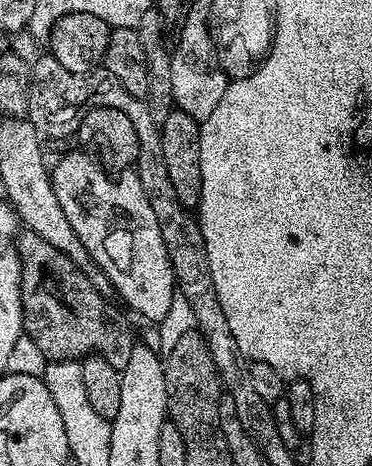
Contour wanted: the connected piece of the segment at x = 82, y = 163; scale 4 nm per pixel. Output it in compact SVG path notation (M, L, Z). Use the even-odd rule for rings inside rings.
M89 152L86 153L66 153L55 165L53 162L52 184L64 219L68 219L80 243L84 243L91 262L110 280L113 292L122 296L121 304L127 310L135 309L146 321L162 321L169 315L174 297L176 301L176 286L164 239L160 239L160 223L156 223L148 195L144 195L137 172L122 171L111 175Z

